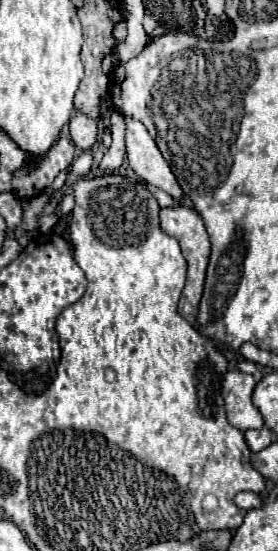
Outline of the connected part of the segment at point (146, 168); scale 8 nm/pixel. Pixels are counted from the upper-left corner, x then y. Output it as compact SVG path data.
M133 117L125 119L125 145L127 145L127 159L131 169L145 179L149 185L167 191L175 201L181 201L183 191L175 181L169 165L165 163L161 151L157 149L155 139L149 135L145 125Z

